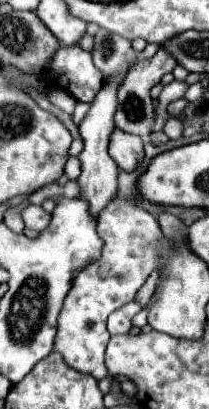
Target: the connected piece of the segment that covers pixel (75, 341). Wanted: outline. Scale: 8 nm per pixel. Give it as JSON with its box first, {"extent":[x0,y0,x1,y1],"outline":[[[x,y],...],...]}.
{"extent":[55,197,171,379],"outline":[[[115,197],[97,219],[97,233],[103,239],[101,257],[87,265],[73,281],[71,291],[65,297],[65,305],[59,315],[59,331],[55,337],[55,349],[63,355],[69,367],[89,373],[95,379],[107,377],[103,363],[103,351],[109,343],[107,317],[125,303],[133,301],[145,279],[153,269],[161,267],[161,253],[171,251],[169,239],[163,235],[157,219],[141,209],[135,201]]]}

